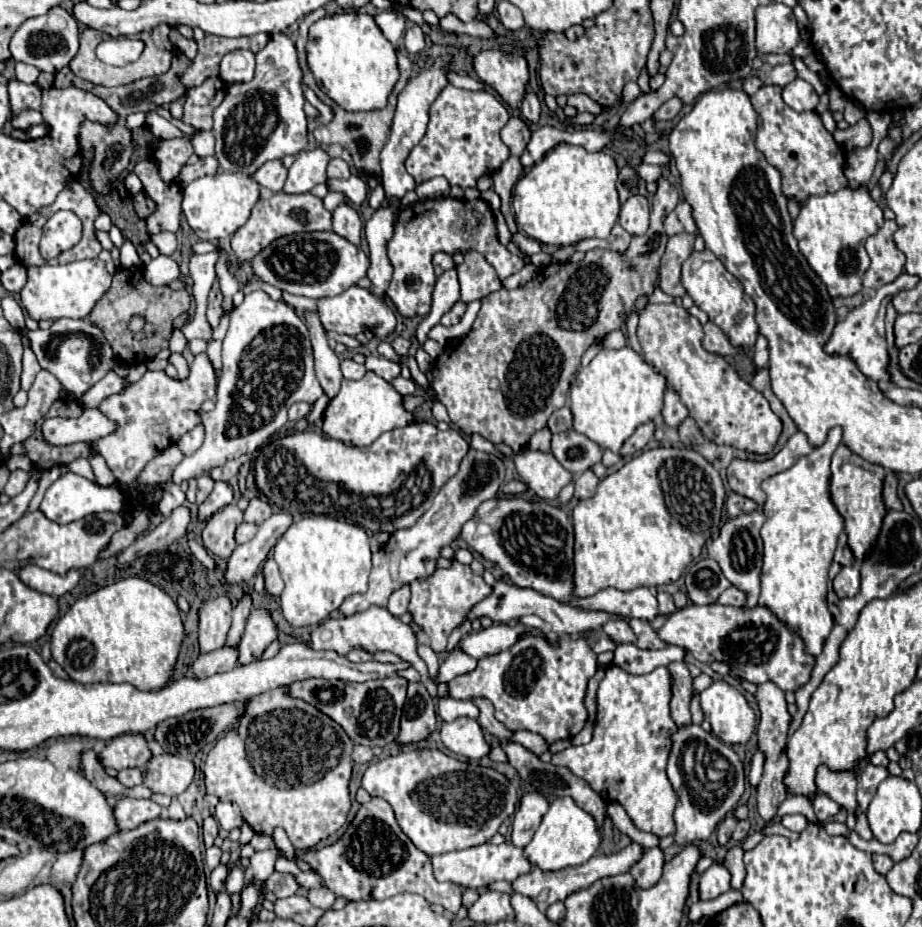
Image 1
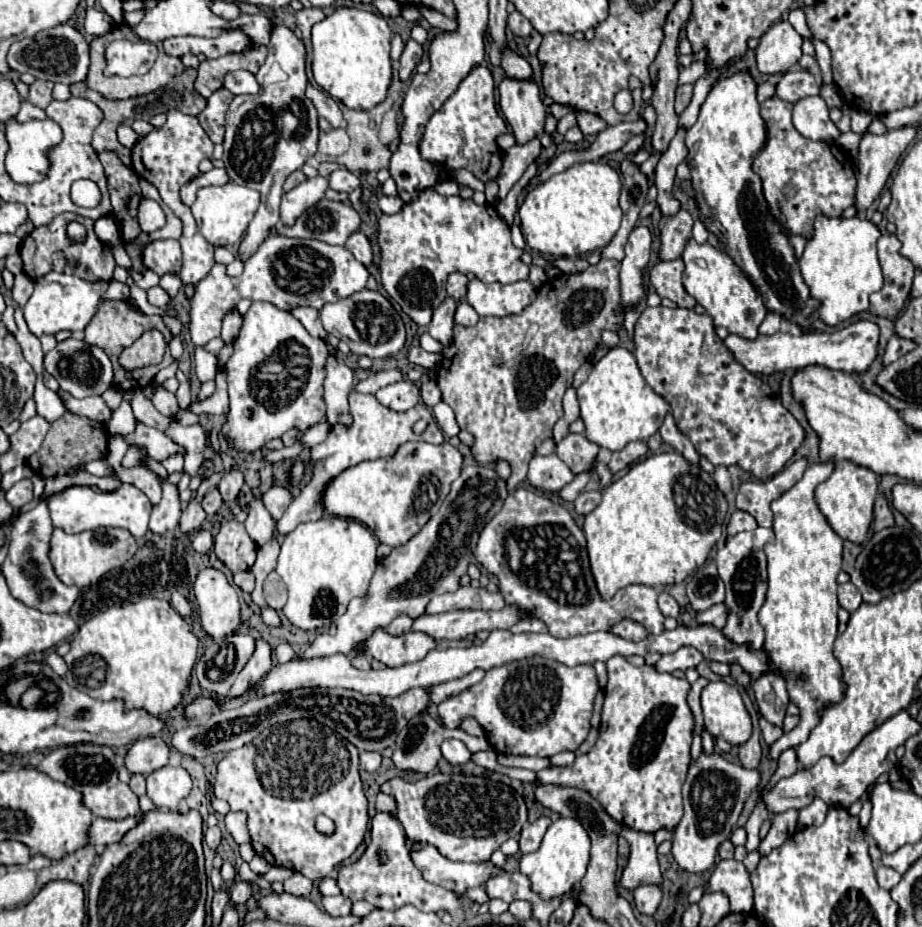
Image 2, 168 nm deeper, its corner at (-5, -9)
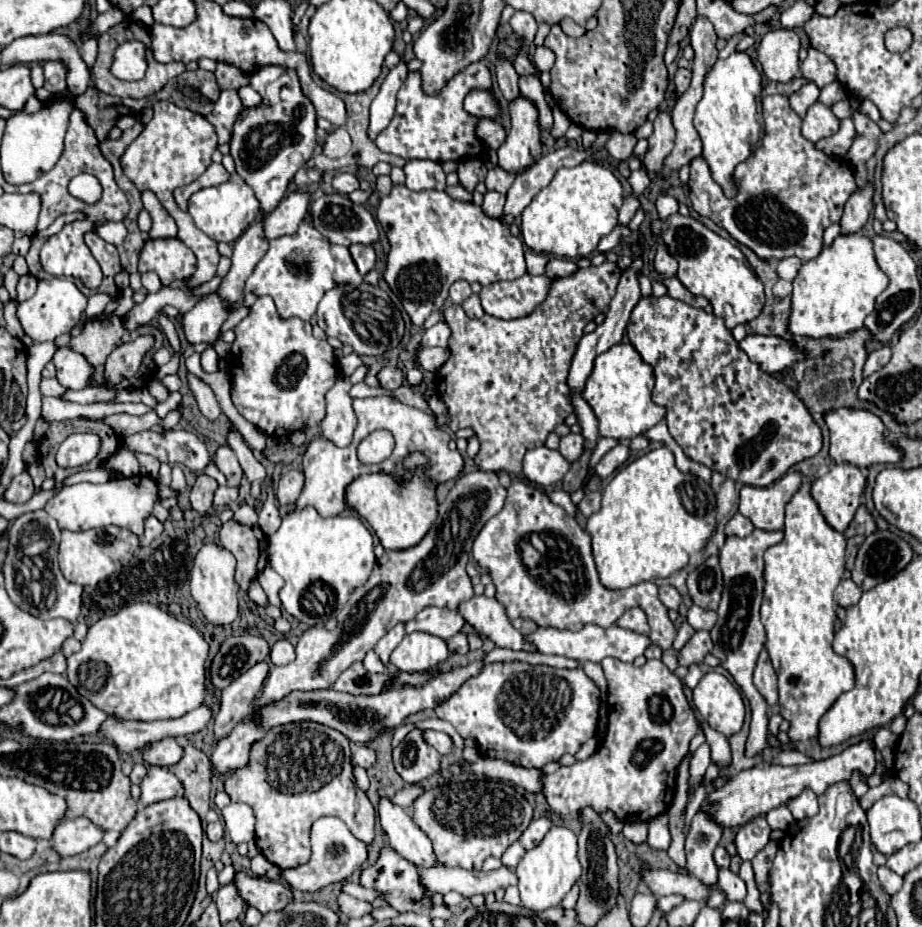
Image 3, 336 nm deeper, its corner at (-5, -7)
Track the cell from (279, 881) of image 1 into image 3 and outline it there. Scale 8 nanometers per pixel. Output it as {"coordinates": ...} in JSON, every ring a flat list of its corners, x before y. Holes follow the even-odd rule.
{"coordinates":[[320,817,312,825,312,837,310,839,312,839,312,857,310,857,310,861,300,865,300,867,284,871,284,877,288,879,290,887,294,887,294,889,318,891,318,889,322,889,330,883,340,883,340,881,348,879,354,871,358,871,368,859,370,845,356,839,350,833,350,829,346,827,346,823,342,823,338,817]]}

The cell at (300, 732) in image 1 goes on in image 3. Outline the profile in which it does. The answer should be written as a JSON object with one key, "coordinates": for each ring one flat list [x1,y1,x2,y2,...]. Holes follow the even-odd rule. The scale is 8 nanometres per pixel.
{"coordinates":[[308,721,308,723,290,723,270,729,264,739,252,745,248,767,238,769,230,777,226,777,224,789,232,801,246,803,252,807,256,815,256,845,260,847,262,855,280,869,290,869,308,863,310,827,318,817,324,815,340,817,348,825,348,829,364,843,372,843,374,839,376,811,362,791,358,797,358,787,354,783,350,765,350,741,340,731,328,729,324,725]]}

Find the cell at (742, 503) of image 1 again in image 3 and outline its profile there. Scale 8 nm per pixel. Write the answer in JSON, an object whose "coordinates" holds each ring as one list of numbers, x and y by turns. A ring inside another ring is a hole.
{"coordinates":[[736,513,736,515,728,521,728,525,726,525,726,535,728,535,728,537,730,537,730,535,736,535,736,537,746,537,746,535,750,535,752,531,754,531,752,521,750,521,748,517,740,515,740,513]]}

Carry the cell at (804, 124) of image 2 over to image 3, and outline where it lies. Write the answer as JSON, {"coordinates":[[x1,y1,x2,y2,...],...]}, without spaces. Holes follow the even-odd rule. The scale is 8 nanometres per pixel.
{"coordinates":[[818,101,808,109,806,117,802,119,802,135,812,143,834,135,838,127,840,127,840,121,834,117,830,107]]}

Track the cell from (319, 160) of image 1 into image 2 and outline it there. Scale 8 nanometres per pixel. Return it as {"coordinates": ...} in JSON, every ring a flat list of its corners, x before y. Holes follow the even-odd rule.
{"coordinates":[[314,177,302,181,298,187,292,191,284,193,282,197,282,207,280,207,280,219,286,225,292,225,296,217,300,217,306,209,310,209,314,203,318,203,328,189,328,179,326,177]]}

